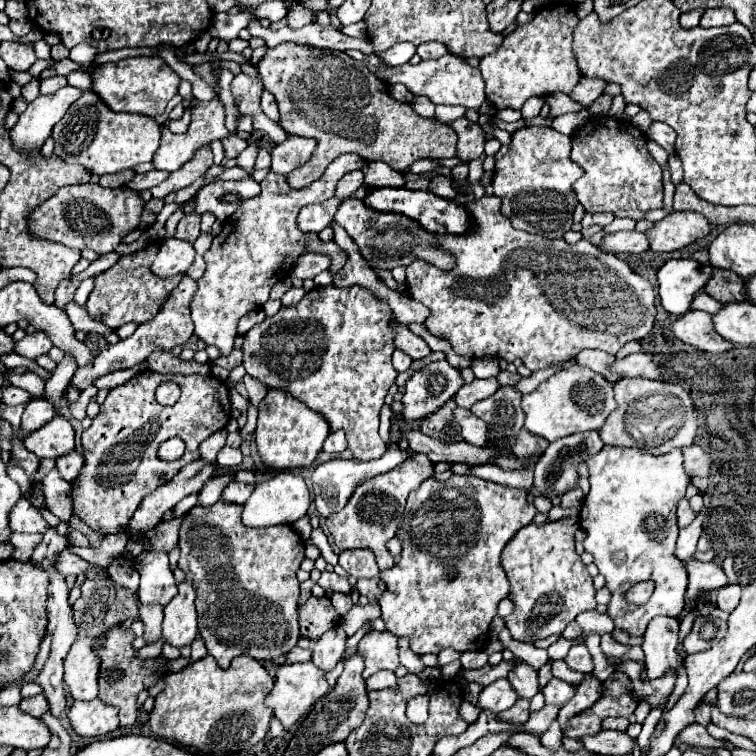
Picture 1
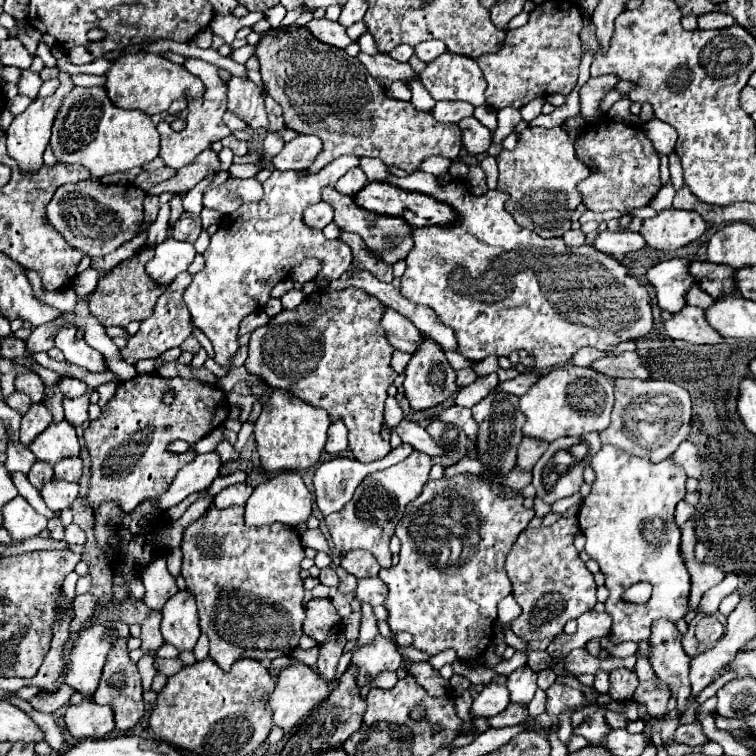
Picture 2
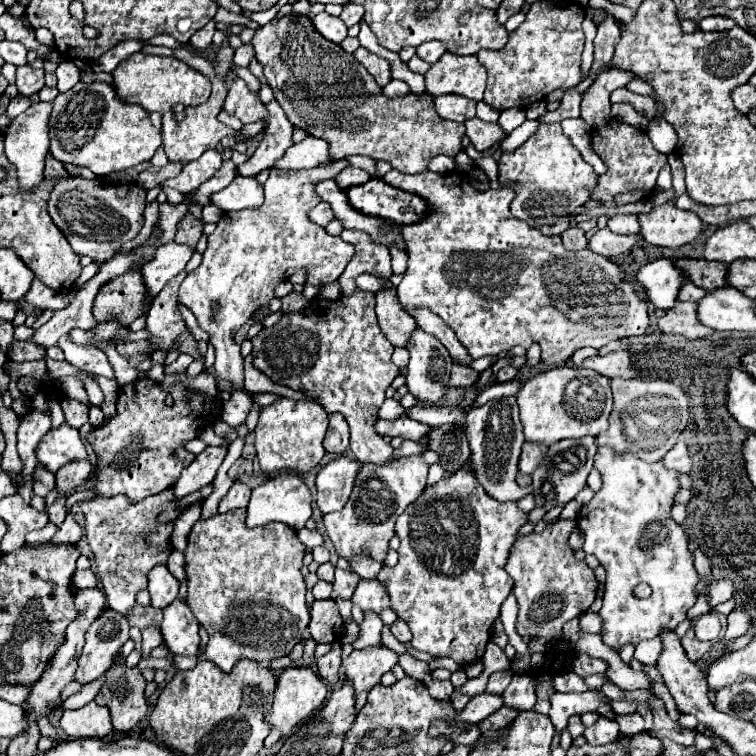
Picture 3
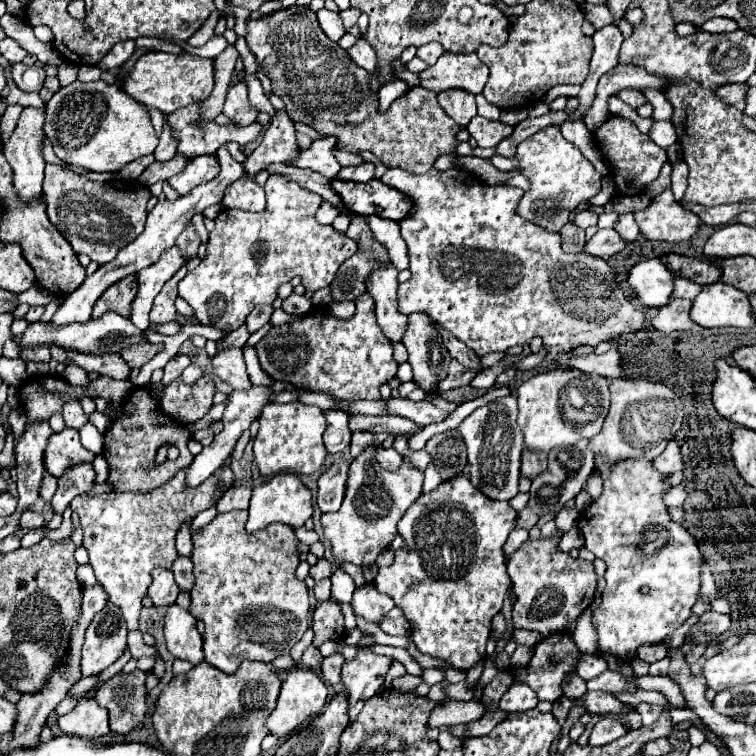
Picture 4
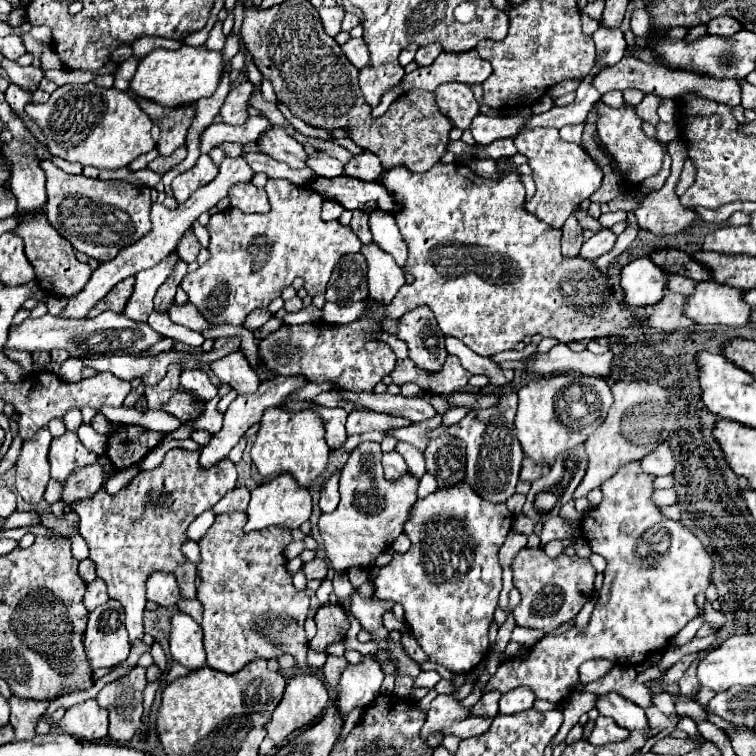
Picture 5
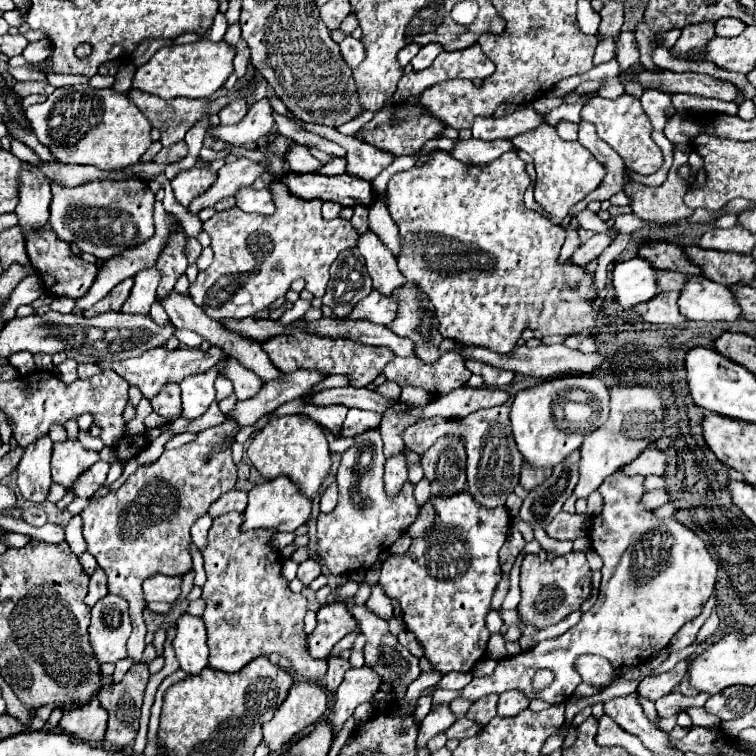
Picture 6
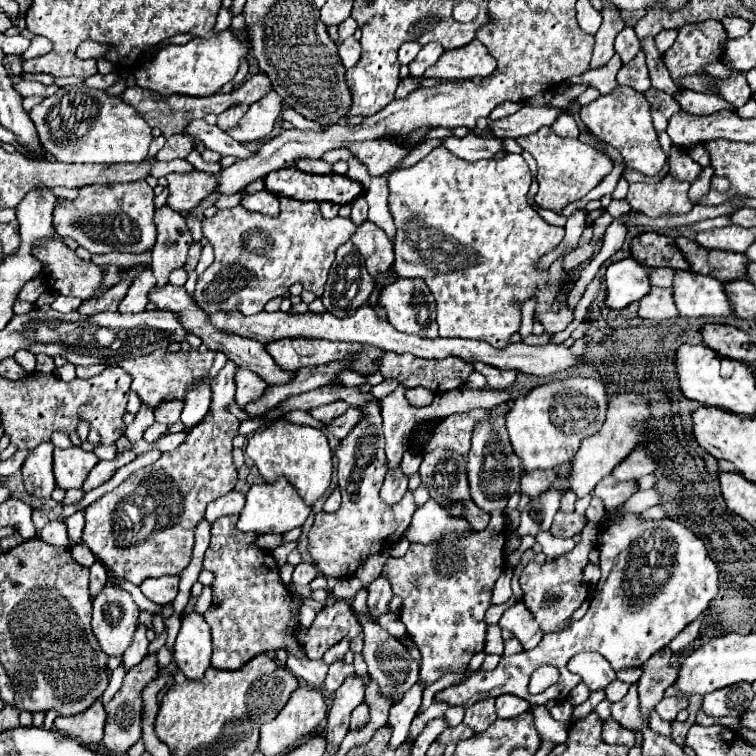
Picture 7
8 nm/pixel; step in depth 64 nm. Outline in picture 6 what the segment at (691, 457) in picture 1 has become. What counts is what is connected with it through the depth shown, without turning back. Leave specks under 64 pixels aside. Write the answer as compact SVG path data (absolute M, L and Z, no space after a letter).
M648 448L644 454L638 456L638 460L620 468L620 472L624 472L626 476L634 476L634 474L640 474L640 476L656 474L656 476L660 476L664 472L664 466L666 466L664 454L658 448Z

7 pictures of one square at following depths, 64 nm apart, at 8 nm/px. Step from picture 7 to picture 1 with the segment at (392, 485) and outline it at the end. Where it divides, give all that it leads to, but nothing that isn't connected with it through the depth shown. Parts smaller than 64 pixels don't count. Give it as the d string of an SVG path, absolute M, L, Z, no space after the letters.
M316 286L296 306L282 306L274 316L266 318L262 324L256 324L244 336L244 368L264 386L286 390L308 408L320 412L328 420L330 430L342 428L354 460L378 460L384 452L388 452L388 444L378 436L380 410L388 388L398 376L390 362L394 352L394 334L388 326L390 316L390 306L362 286Z

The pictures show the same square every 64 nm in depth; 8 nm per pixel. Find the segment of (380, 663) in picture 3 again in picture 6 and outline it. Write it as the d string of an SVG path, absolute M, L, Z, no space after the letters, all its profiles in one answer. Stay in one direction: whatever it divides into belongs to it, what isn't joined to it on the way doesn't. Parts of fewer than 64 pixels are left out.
M368 666L350 668L344 674L344 680L336 690L336 702L330 714L330 726L334 734L342 730L342 726L352 716L358 704L372 700L372 694L378 688L380 688L380 676L376 676Z

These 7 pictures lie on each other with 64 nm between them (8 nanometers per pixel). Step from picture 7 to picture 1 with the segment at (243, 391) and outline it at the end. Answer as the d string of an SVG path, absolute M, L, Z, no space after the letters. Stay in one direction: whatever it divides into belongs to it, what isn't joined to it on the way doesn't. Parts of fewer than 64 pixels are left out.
M344 154L338 156L324 172L320 180L314 180L308 184L308 188L292 188L286 180L286 176L268 172L268 176L260 182L262 192L256 198L244 200L242 206L232 214L236 218L228 218L222 224L222 230L218 236L214 236L214 242L210 250L204 254L206 260L206 272L196 282L198 290L192 296L192 322L196 326L194 334L202 338L206 344L212 344L220 350L220 356L228 356L234 350L236 340L236 326L238 320L256 310L262 308L268 302L270 282L272 286L288 276L288 268L294 266L294 262L304 252L316 252L330 258L330 272L336 276L340 268L344 266L344 252L336 248L336 242L324 242L318 238L318 234L300 232L296 228L296 212L300 212L306 204L316 204L320 200L328 200L334 196L336 182L352 170L362 168L362 160L356 154Z

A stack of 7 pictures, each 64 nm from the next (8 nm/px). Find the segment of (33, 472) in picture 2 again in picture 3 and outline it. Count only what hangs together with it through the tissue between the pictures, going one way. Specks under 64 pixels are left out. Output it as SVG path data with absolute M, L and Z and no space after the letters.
M38 466L38 468L36 468L34 478L36 478L36 482L34 482L34 492L36 492L36 496L46 498L46 496L54 490L54 486L56 486L54 474L50 474L44 466Z

